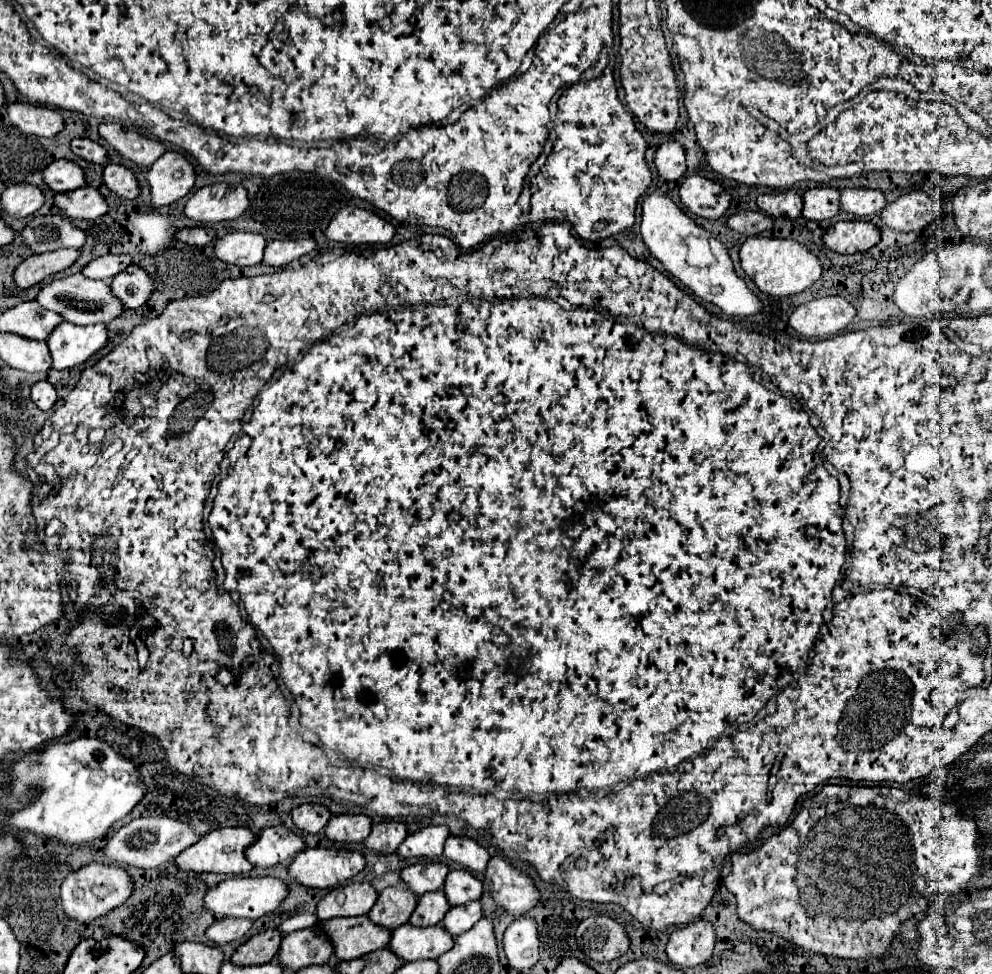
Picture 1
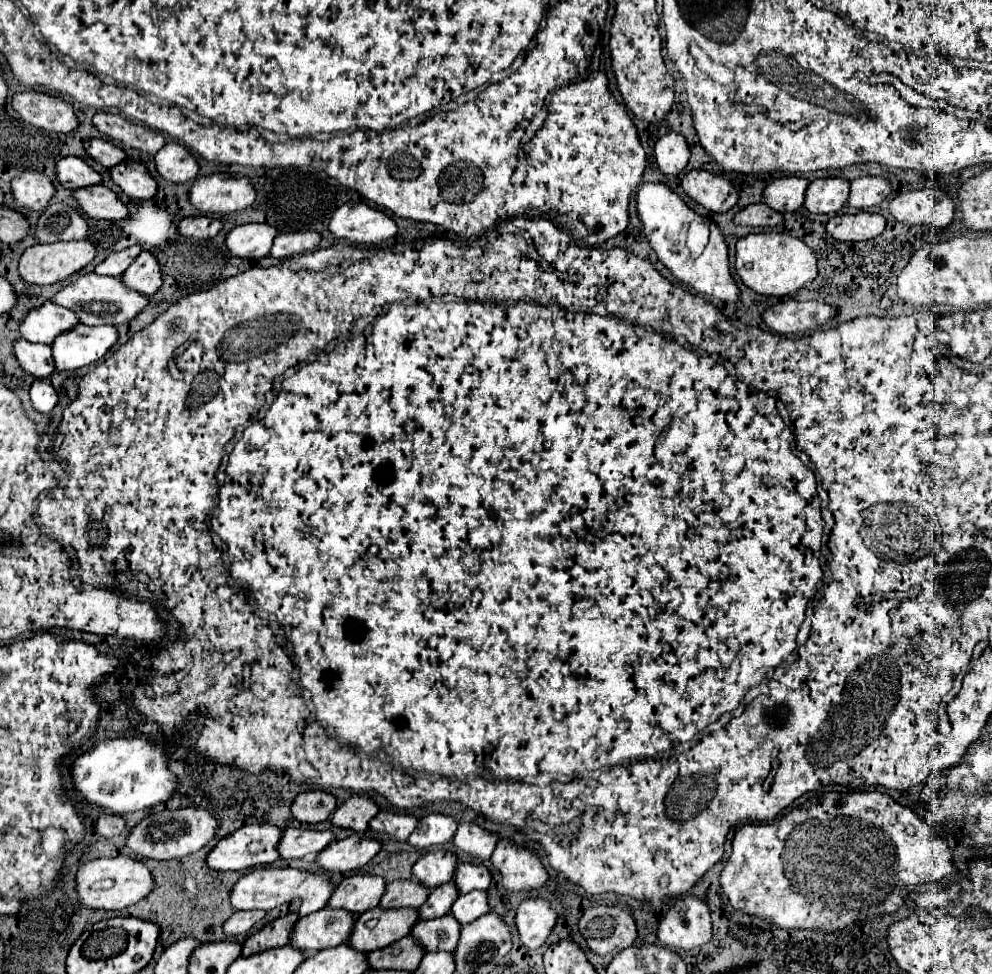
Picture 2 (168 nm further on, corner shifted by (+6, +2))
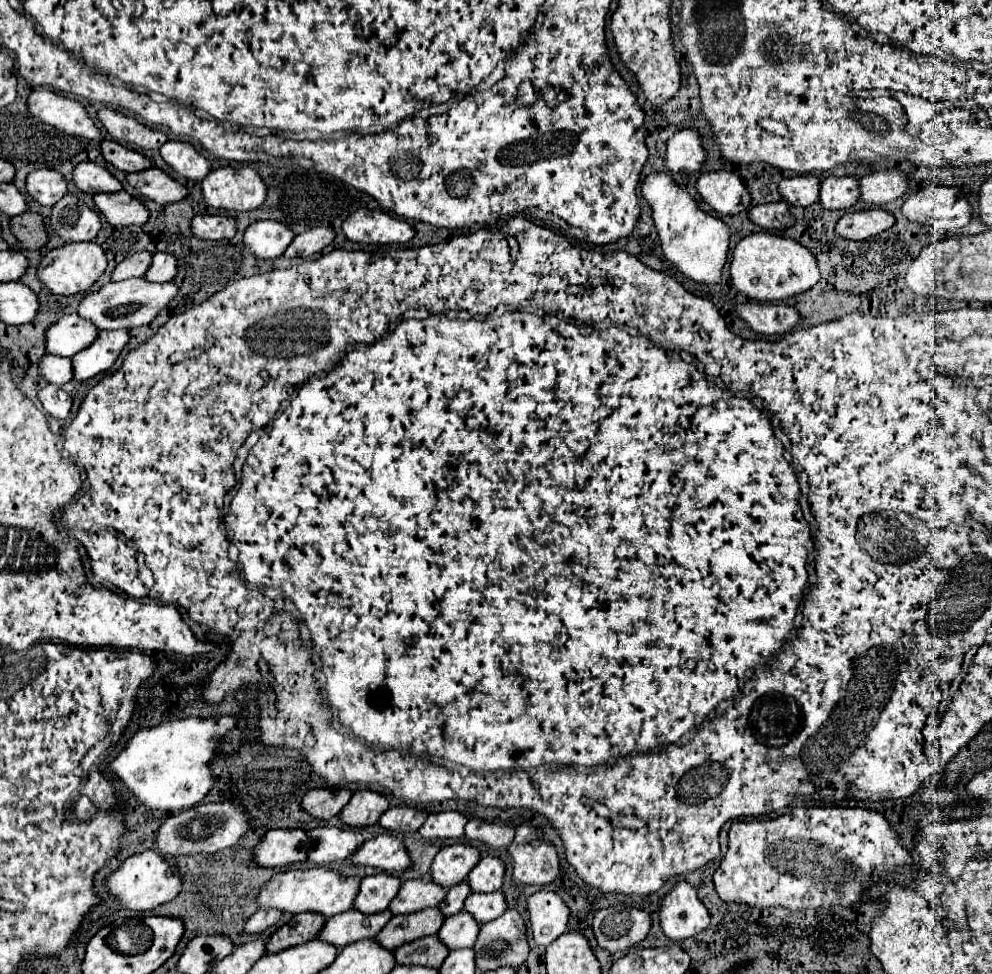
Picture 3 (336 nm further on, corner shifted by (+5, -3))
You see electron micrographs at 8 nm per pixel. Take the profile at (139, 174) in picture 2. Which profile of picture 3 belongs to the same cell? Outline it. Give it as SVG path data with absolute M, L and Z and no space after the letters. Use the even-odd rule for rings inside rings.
M158 167L130 173L128 183L134 185L138 193L142 193L144 197L148 197L160 205L178 203L184 197L188 197L188 187L184 187L182 183L178 183L176 179L172 179L168 173L164 173Z

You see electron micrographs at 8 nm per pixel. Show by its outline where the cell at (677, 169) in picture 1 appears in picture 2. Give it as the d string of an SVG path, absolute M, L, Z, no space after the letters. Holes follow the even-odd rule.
M669 132L655 142L655 160L663 174L679 174L689 160L689 146L677 132Z

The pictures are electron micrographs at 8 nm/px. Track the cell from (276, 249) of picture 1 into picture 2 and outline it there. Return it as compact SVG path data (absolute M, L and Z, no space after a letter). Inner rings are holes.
M293 232L293 234L277 234L277 238L273 240L271 258L287 258L293 254L303 254L309 250L315 250L317 244L321 242L321 236L317 232Z

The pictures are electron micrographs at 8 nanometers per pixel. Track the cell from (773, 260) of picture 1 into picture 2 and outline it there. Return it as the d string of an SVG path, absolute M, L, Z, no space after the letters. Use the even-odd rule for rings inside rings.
M753 232L737 242L735 270L743 284L753 292L765 296L787 296L817 276L817 258L813 250L799 238L775 232Z

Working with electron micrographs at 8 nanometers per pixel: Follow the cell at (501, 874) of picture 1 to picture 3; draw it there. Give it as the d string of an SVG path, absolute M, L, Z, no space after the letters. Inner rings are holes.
M516 839L508 853L514 861L514 879L528 885L548 885L560 875L560 857L548 841L530 849L524 839Z

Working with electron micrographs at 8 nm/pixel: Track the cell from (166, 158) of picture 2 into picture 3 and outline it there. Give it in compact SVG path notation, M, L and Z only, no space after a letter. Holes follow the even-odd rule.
M176 139L166 141L164 147L160 149L160 155L180 177L186 179L202 181L212 169L210 161L204 155L200 155L194 149L194 145L186 141L176 141Z

